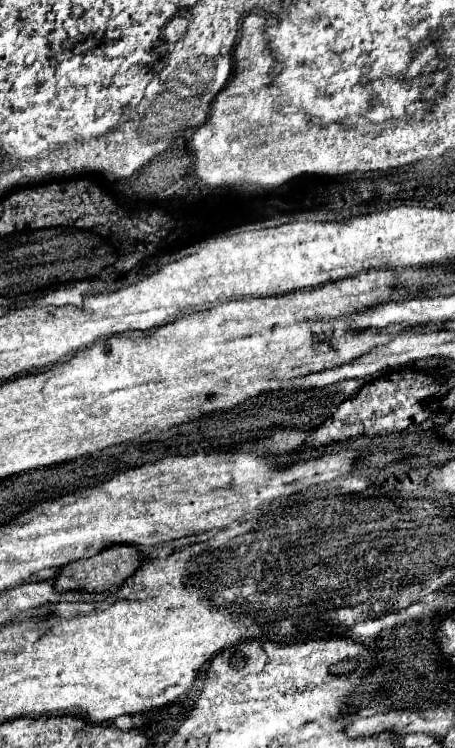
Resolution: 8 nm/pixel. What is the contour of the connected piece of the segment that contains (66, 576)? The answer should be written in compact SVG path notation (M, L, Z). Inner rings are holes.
M110 546L104 552L86 558L86 560L78 560L72 562L68 566L62 568L58 580L54 582L54 586L62 592L70 592L70 590L82 590L82 592L114 592L118 590L128 578L132 578L136 574L136 570L142 566L144 554L132 546Z

